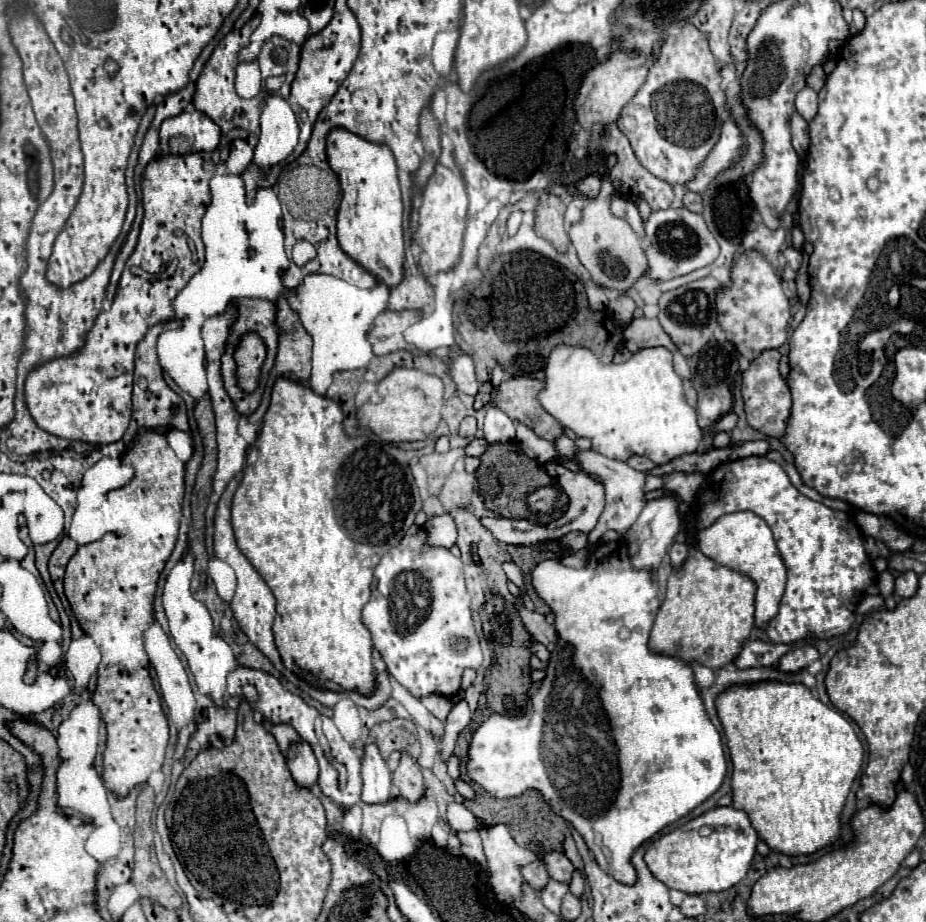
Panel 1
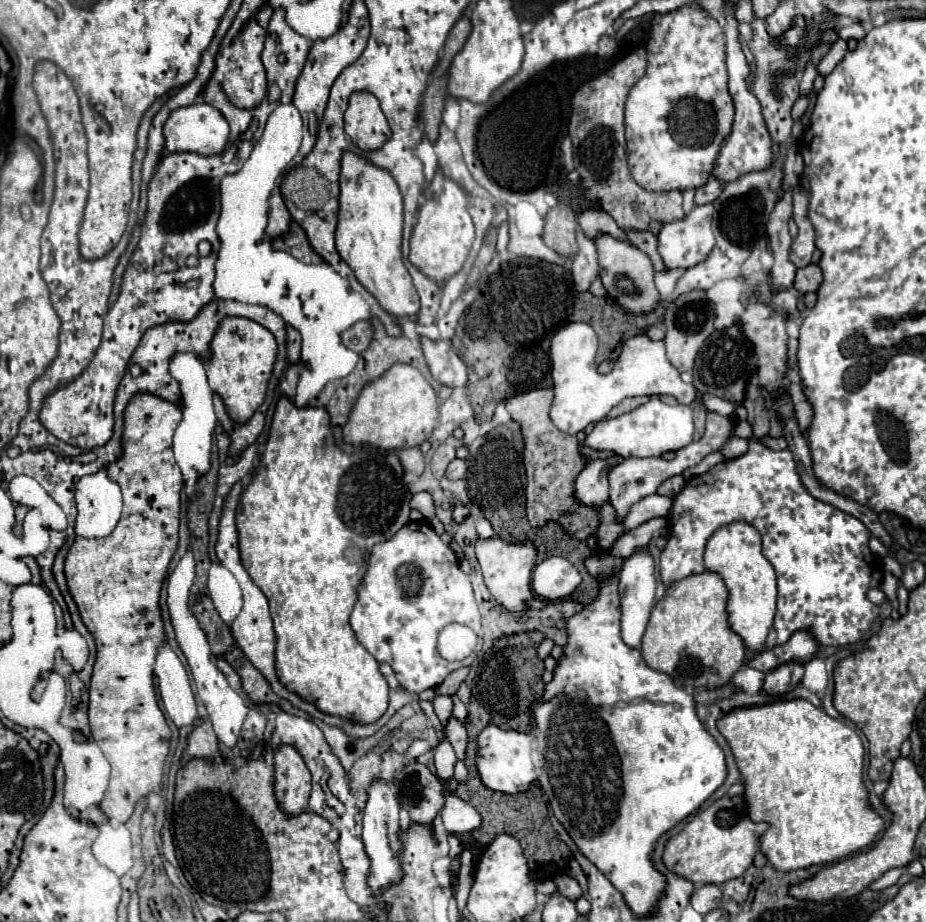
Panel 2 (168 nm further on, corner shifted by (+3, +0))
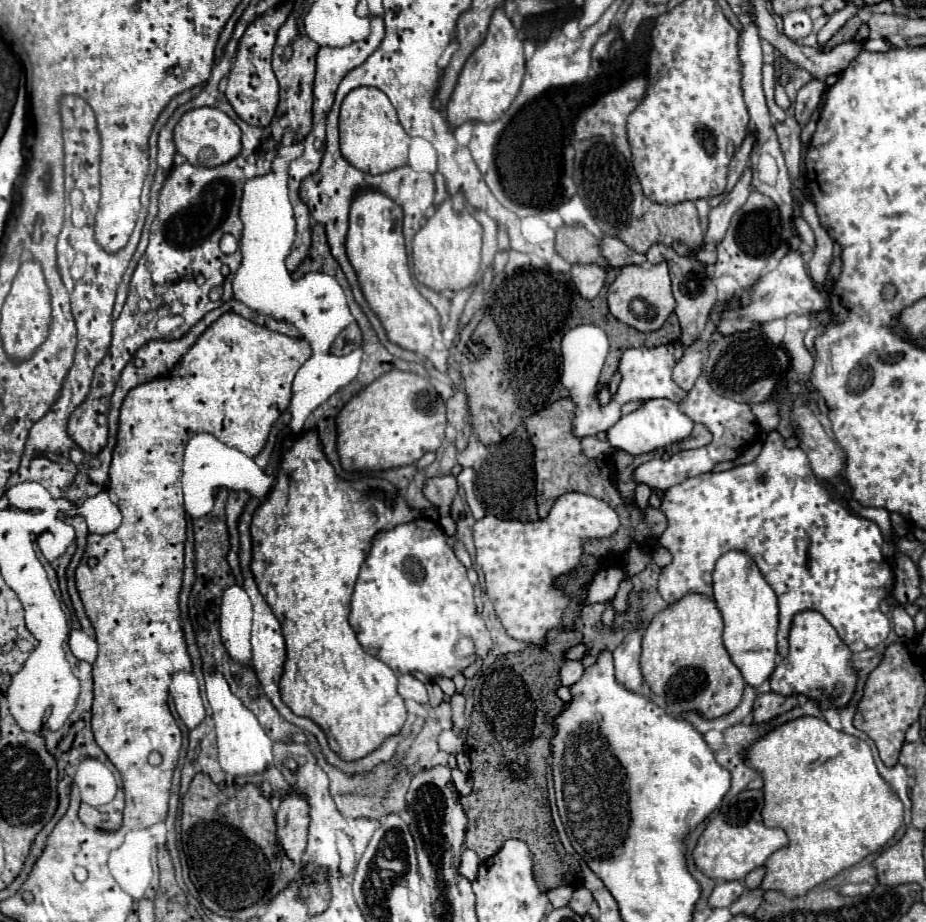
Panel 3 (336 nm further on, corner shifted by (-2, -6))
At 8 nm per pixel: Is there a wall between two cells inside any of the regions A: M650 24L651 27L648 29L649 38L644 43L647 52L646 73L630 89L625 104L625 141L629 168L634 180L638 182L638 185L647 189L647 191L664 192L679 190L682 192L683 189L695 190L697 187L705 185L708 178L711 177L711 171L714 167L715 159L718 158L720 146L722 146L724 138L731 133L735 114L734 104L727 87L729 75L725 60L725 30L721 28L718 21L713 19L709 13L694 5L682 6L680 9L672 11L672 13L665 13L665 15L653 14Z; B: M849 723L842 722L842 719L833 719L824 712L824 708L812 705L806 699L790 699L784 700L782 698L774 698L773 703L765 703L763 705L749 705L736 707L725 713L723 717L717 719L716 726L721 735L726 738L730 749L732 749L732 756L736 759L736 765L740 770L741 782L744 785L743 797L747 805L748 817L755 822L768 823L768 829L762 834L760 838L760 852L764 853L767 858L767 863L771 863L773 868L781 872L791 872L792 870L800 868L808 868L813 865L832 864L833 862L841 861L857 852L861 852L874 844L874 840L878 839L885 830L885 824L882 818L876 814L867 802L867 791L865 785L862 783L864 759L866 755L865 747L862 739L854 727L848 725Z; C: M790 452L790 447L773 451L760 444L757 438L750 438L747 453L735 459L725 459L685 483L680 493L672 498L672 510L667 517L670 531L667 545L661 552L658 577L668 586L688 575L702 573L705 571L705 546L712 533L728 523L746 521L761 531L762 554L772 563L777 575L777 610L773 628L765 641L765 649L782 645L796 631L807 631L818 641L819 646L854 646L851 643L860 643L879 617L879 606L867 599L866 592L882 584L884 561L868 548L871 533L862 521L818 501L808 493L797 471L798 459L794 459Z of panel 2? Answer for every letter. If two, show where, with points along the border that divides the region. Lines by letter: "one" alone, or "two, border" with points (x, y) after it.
A: one
B: one
C: one

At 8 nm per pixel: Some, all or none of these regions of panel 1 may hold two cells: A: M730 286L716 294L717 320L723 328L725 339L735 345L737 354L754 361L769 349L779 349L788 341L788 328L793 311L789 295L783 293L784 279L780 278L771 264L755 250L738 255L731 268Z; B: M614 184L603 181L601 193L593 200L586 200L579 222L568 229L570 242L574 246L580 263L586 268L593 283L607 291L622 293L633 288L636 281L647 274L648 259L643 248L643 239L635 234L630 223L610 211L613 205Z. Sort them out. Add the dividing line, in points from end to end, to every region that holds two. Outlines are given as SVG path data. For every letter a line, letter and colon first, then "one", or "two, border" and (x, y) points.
A: one
B: one

